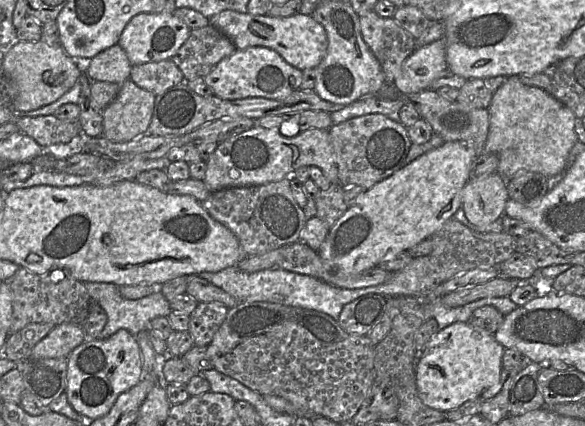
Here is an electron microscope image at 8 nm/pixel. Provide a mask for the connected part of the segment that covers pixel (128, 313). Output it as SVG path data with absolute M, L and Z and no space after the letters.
M86 282L85 287L91 298L91 303L98 303L107 315L107 323L97 338L85 335L84 342L97 339L107 339L116 333L119 329L128 330L134 337L141 331L148 331L150 322L156 317L168 317L171 312L170 302L161 292L147 295L140 299L126 299L120 294L120 287L113 283Z

